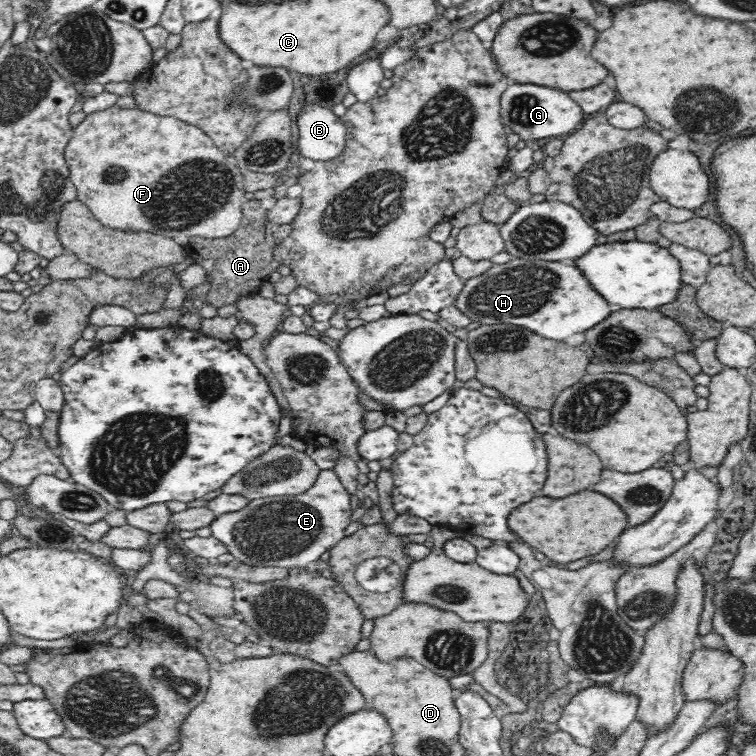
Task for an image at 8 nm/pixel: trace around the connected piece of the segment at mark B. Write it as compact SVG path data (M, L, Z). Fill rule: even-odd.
M306 104L297 114L297 151L312 160L330 160L342 154L347 128L331 108L321 104Z

